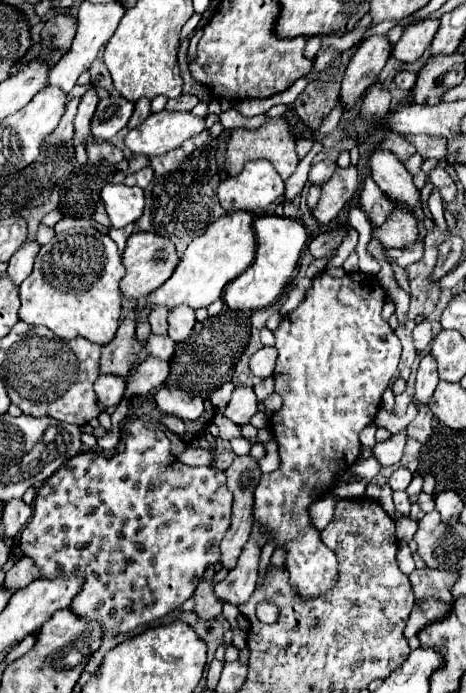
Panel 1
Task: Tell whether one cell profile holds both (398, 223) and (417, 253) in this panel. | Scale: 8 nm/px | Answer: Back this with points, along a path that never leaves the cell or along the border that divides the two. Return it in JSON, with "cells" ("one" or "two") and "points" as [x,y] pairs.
{"cells":"two","points":[[386,250],[404,248],[406,245],[412,245],[412,243],[414,243],[414,241],[416,241],[418,237]]}

